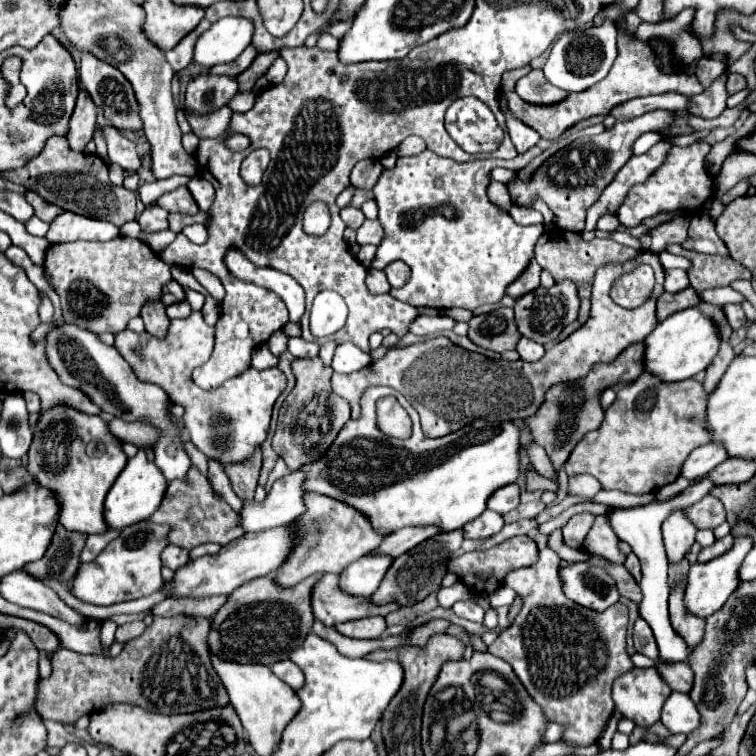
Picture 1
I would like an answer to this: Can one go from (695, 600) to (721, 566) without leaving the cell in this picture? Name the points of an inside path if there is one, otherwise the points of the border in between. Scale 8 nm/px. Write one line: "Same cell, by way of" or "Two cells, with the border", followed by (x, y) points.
Same cell, by way of (696, 605)

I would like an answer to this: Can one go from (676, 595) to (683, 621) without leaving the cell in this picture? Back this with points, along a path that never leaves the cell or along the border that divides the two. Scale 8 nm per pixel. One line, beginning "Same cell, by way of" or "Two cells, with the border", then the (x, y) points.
Same cell, by way of (677, 609)

